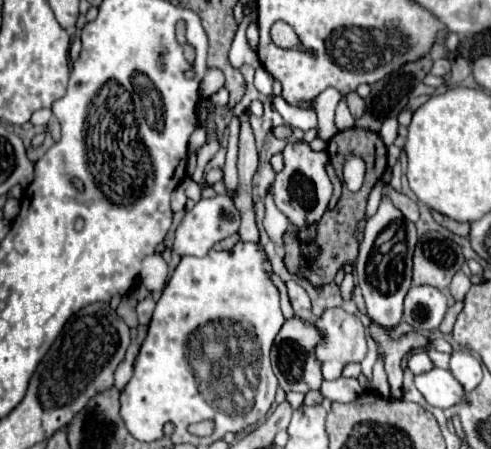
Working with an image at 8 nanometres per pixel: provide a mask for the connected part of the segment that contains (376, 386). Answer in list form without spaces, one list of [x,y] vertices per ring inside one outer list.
[[[377,360],[373,366],[373,380],[371,380],[371,390],[383,398],[389,398],[389,382],[387,382],[387,374],[383,368],[383,360]]]

